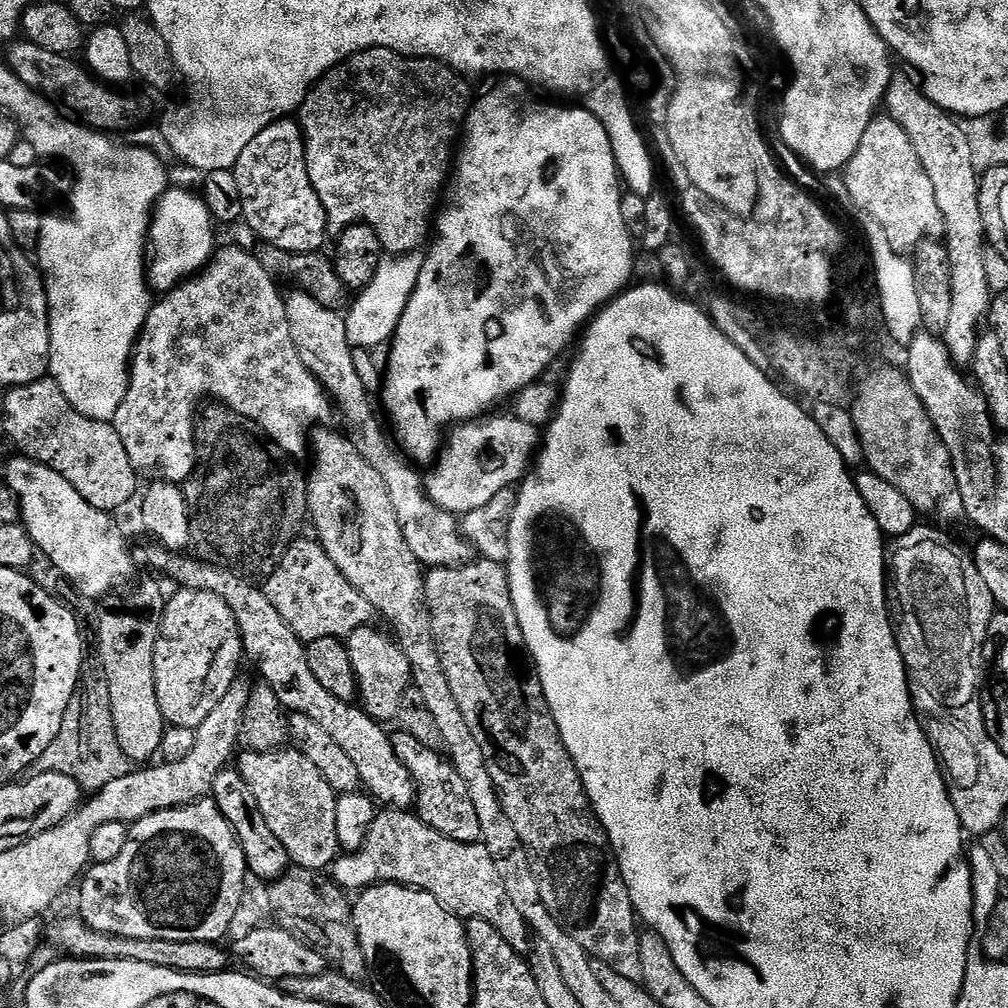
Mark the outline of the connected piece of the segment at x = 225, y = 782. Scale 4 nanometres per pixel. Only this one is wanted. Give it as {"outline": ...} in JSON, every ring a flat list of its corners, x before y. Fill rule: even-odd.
{"outline":[[229,766,222,769,214,782,211,795,216,801,218,810,222,810,222,814,230,822,242,846,249,873,260,880,268,880,267,882,275,882,284,877,290,871,286,846,282,846,282,842,278,842,278,838,274,835,274,830,270,830,266,814,262,814,258,798,254,798,254,790,250,790,250,786,244,781,239,767]]}

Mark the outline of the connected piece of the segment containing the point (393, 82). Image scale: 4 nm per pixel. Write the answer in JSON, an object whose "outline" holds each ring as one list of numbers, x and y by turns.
{"outline":[[371,48,354,54,343,64,329,70,309,90,308,95,304,97,303,104,298,109,298,123,300,129,304,131,304,157,310,174,310,182,328,215,329,233,339,234,355,224,369,224,378,234,385,253,393,256,419,253,429,243,430,233,434,228,434,217,437,215,442,193,450,179,450,169,454,164,454,149,461,139,462,125,466,120,466,104,464,108,464,96,460,93,459,79,461,80,461,77,456,69,451,68,448,64,443,64,440,60,403,56,385,48]]}

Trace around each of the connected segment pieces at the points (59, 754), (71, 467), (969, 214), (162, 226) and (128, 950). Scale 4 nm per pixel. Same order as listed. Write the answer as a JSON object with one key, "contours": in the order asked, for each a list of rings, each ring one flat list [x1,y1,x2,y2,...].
{"contours":[[[96,674,81,683,66,714,60,720,59,734,54,742,50,742,47,750,28,767,27,775,33,777,47,772,66,774,77,780,85,793,91,794,114,782,116,778,127,775,133,768,133,762,122,752,122,746,118,746,108,684,103,675]],[[52,378,7,389,5,396,8,397,4,400,4,428,23,455,62,474,98,510,116,514,131,502,138,473,111,423,91,420,74,410]],[[900,74,893,75,888,83,883,107,891,120,898,122,898,126,906,130,906,138,910,138,914,154,918,154,918,162,922,162,926,178,930,178,934,185,938,210,942,210,944,236,948,240,946,274,952,287,952,301,946,313,948,325,942,331,942,339,957,365,964,366,976,353,978,333,981,331,980,319,989,315,994,299,992,290,987,285,983,257,986,237,980,209,980,176,970,160,970,145,962,134,959,123,943,108,939,108,917,81,915,84]],[[169,187,152,213,150,263,146,268,149,285,157,293,167,294,202,271,216,254,216,230,218,224,207,208,203,195,196,193,195,196,184,188]],[[72,914,72,916,64,916,61,920,56,920,53,924,49,923,46,928,46,940,47,943,52,943,54,947,68,958,75,958,78,960,121,960,122,962,143,962,146,966,158,966,162,970,174,970,175,972,185,972,186,974,194,974,195,976,216,976,220,972,229,971,230,964,228,964,228,956,230,960,230,952,228,952,219,943,211,944,210,942,162,942,158,938,122,938,121,936,115,936,114,934,102,934,98,930,91,928,85,920,81,920,79,915]]]}

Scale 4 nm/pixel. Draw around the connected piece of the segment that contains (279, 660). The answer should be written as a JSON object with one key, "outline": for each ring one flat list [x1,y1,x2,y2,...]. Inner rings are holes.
{"outline":[[156,546,152,560,156,563,157,570,169,572,180,588,218,594,218,598,222,598,222,602,230,606,240,624,245,653,260,663,264,680,272,687,271,695,289,713,297,712,306,714,306,718,314,718,314,722,318,722,318,726,322,726,322,730,326,730,326,734,330,734,330,738,334,738,334,742,342,746,342,751,354,761,354,766,358,766,363,791,377,805,388,810,408,810,417,803,416,783,412,781,410,770,402,766,402,758,398,758,392,745,392,736,384,733,385,725,368,715,363,707,334,698,334,694,330,694,330,690,326,690,326,686,322,686,322,682,314,678,314,673,310,671,305,641,299,640,294,630,286,626,278,610,268,608,266,612,265,597,257,589,256,593,244,581,247,579,241,573,219,564,205,564,203,560,195,558,187,560,184,554,177,554,163,546],[264,612,268,615,268,620,264,620]]}

